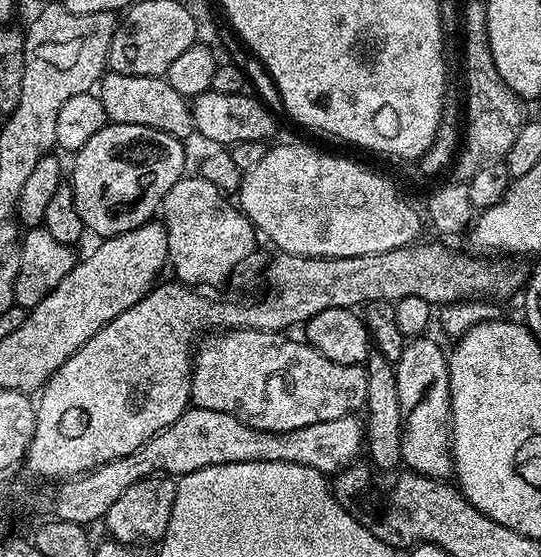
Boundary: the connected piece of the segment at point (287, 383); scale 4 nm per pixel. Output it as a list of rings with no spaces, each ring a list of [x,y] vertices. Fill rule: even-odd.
[[[237,328],[201,339],[192,362],[191,403],[197,408],[234,414],[238,422],[246,422],[246,426],[266,432],[302,430],[314,426],[314,422],[330,422],[334,418],[359,413],[365,407],[367,370],[364,364],[330,362],[330,358],[322,358],[322,354],[303,339],[287,340],[286,337],[279,332]]]

